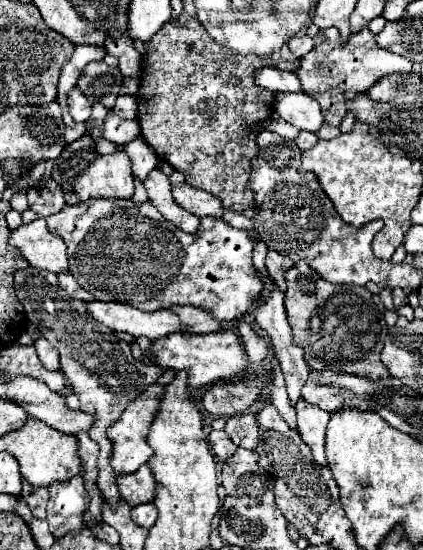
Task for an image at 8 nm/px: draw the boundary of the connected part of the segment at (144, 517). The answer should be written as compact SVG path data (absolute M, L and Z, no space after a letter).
M139 504L133 508L131 516L133 516L135 524L139 524L143 528L151 528L157 520L157 508L155 508L155 504Z

